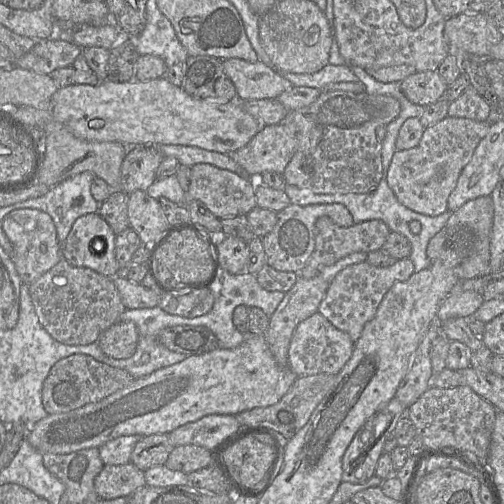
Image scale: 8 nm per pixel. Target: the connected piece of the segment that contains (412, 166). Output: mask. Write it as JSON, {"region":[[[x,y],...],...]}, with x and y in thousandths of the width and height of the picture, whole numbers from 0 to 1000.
{"region":[[[889,232],[841,258],[831,286],[810,298],[784,300],[768,343],[768,363],[788,397],[810,415],[849,427],[869,429],[889,417],[889,391],[907,367],[919,333],[931,323],[950,282],[964,270],[974,244],[931,234]]]}

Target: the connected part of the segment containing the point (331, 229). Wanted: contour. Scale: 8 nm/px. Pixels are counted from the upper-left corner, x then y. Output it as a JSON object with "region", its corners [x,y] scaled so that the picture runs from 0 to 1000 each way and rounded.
{"region":[[[651,429],[629,435],[623,450],[625,492],[609,516],[605,528],[585,542],[591,552],[619,552],[627,548],[643,530],[661,526],[671,516],[704,500],[738,500],[754,496],[764,482],[776,456],[756,437],[732,437],[694,450],[675,450],[665,444]]]}

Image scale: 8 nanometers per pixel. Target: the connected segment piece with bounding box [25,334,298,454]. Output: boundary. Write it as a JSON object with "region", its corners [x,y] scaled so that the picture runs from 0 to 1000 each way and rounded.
{"region":[[[524,663],[490,665],[484,679],[468,690],[446,692],[433,688],[417,698],[409,698],[395,704],[371,706],[363,716],[355,720],[343,722],[333,728],[317,730],[290,748],[268,752],[256,766],[234,774],[232,778],[200,792],[198,796],[177,800],[133,819],[93,823],[89,829],[77,833],[69,841],[60,843],[56,847],[50,873],[54,873],[56,879],[81,901],[135,901],[163,891],[196,889],[210,877],[234,869],[238,865],[276,863],[288,867],[300,861],[337,859],[353,847],[375,837],[385,837],[409,823],[468,823],[472,819],[478,819],[488,813],[498,813],[508,808],[530,808],[542,804],[550,800],[571,778],[571,774],[577,770],[579,762],[589,750],[591,746],[573,730],[573,726],[558,726],[548,718],[532,688],[532,683],[528,681]]]}

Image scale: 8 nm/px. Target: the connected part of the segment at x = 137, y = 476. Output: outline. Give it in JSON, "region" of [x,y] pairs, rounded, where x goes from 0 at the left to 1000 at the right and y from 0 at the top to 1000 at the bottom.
{"region":[[[256,917],[242,923],[206,923],[187,950],[196,990],[218,992],[256,986],[290,964],[286,935]]]}

